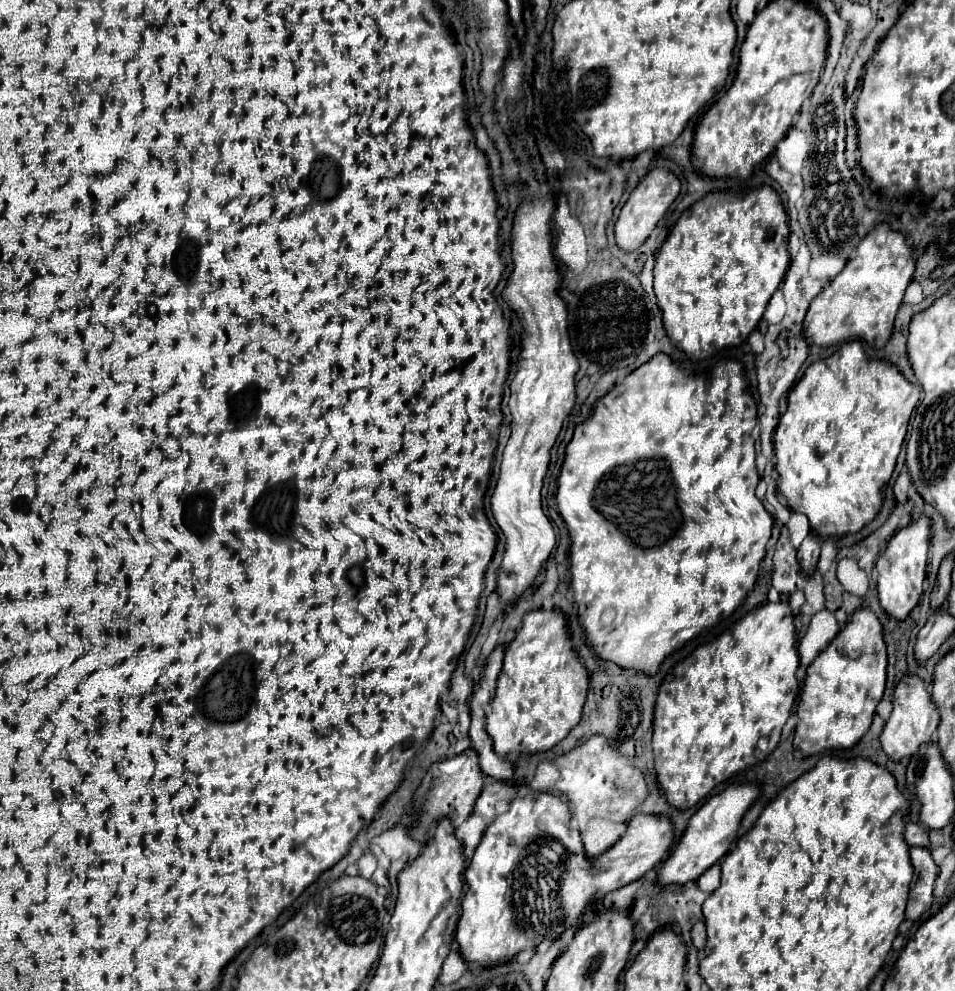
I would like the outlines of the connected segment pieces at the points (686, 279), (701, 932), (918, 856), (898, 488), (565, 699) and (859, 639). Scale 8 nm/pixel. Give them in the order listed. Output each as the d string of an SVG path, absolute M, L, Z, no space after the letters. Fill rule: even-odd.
M767 186L755 188L747 194L707 194L703 200L681 214L655 256L653 290L663 312L665 332L671 342L687 354L687 358L701 360L712 355L713 350L739 346L757 328L789 266L787 238L787 214L779 196Z
M701 920L691 928L691 940L693 940L693 946L699 950L699 954L703 956L703 948L705 948L705 924Z
M913 846L909 850L911 862L913 862L913 880L911 880L911 892L909 892L909 904L905 910L907 920L917 922L925 910L933 904L933 884L939 876L939 868L931 858L929 848Z
M903 470L903 472L899 474L899 478L897 478L895 486L893 486L893 492L895 492L895 498L897 498L897 502L903 502L903 504L907 504L907 498L909 498L909 496L907 496L909 484L911 484L909 472L907 472L907 470Z
M535 610L525 614L521 630L517 632L515 640L509 644L505 652L493 702L485 706L485 730L493 740L495 754L507 756L511 752L519 752L531 756L551 750L579 724L587 688L589 688L589 674L571 646L571 638L565 626L565 616L557 610L551 612Z
M861 608L807 668L805 686L797 706L799 722L793 738L795 758L807 758L833 748L855 746L869 730L875 708L883 698L887 680L885 668L887 650L881 624L873 610Z

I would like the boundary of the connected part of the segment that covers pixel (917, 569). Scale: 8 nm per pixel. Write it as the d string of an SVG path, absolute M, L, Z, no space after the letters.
M921 516L917 522L911 522L909 526L905 526L903 530L899 530L887 544L887 550L879 556L877 560L877 590L879 590L879 602L885 608L885 612L889 616L893 616L895 620L905 620L909 616L909 612L919 604L921 596L923 596L923 582L927 576L927 550L929 550L929 520L925 516Z

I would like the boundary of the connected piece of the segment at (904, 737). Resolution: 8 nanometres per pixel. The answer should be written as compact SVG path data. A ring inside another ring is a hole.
M913 674L903 676L903 680L897 684L893 694L891 718L881 732L881 744L885 754L895 762L903 758L911 758L921 744L929 744L933 740L933 732L937 730L937 724L939 724L939 712L935 710L935 704L931 700L929 686L919 676Z

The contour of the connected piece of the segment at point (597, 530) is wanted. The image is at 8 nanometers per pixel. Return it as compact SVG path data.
M657 354L653 360L631 372L623 382L615 384L615 388L599 400L593 416L575 428L573 440L567 444L565 450L561 474L557 478L557 506L571 538L569 572L579 624L583 626L587 642L591 644L595 656L603 662L613 662L625 670L633 668L641 674L655 674L655 670L659 670L659 666L671 652L685 646L705 628L711 628L723 618L729 618L741 606L745 596L753 590L759 576L761 560L765 558L765 546L773 530L773 518L755 496L755 488L759 484L759 476L755 470L755 440L751 436L755 424L757 404L751 394L745 392L745 374L743 366L737 360L728 359L718 363L710 378L703 376L697 380L689 380L681 372L677 362L673 362L667 354Z

